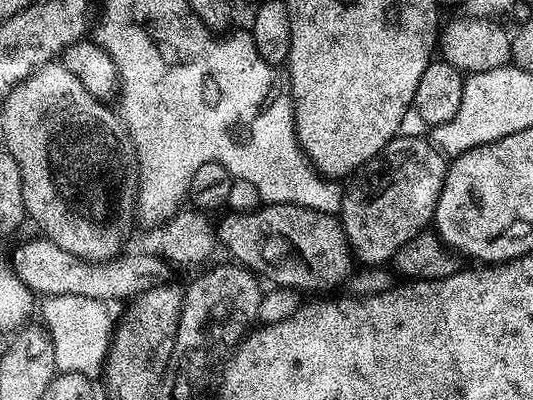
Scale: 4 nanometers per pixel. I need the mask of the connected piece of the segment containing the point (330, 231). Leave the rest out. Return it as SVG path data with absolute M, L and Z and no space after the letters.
M269 203L257 211L227 213L219 227L217 223L217 239L236 264L267 278L275 287L290 287L300 293L331 291L353 271L351 247L342 222L335 215L301 205Z

